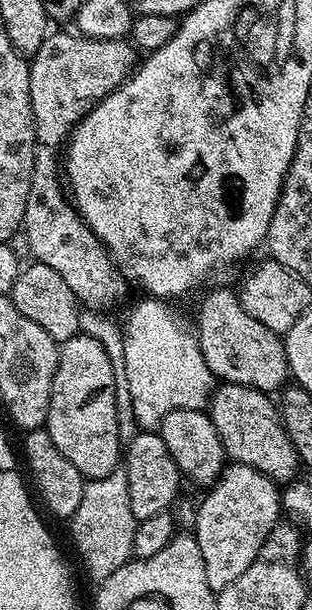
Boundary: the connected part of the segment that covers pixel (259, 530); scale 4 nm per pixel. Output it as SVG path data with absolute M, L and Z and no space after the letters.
M229 464L215 485L207 490L200 505L195 506L194 536L202 551L202 563L206 563L206 583L212 592L221 593L250 563L254 555L262 551L262 543L282 517L281 486L262 471L254 471L249 465Z

